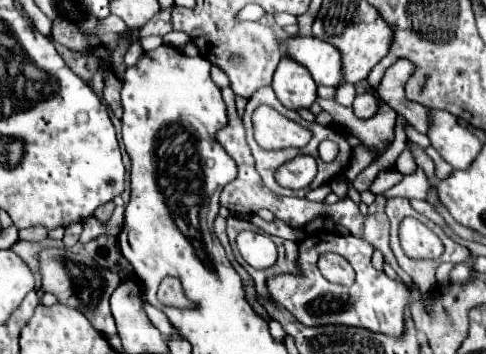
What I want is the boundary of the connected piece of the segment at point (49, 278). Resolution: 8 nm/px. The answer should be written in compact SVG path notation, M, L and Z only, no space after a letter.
M44 249L40 253L40 271L42 271L42 291L54 293L58 301L64 305L82 309L82 313L86 313L94 329L98 329L102 335L112 337L116 333L108 299L120 285L118 273L102 269L88 253L74 253L66 249Z

